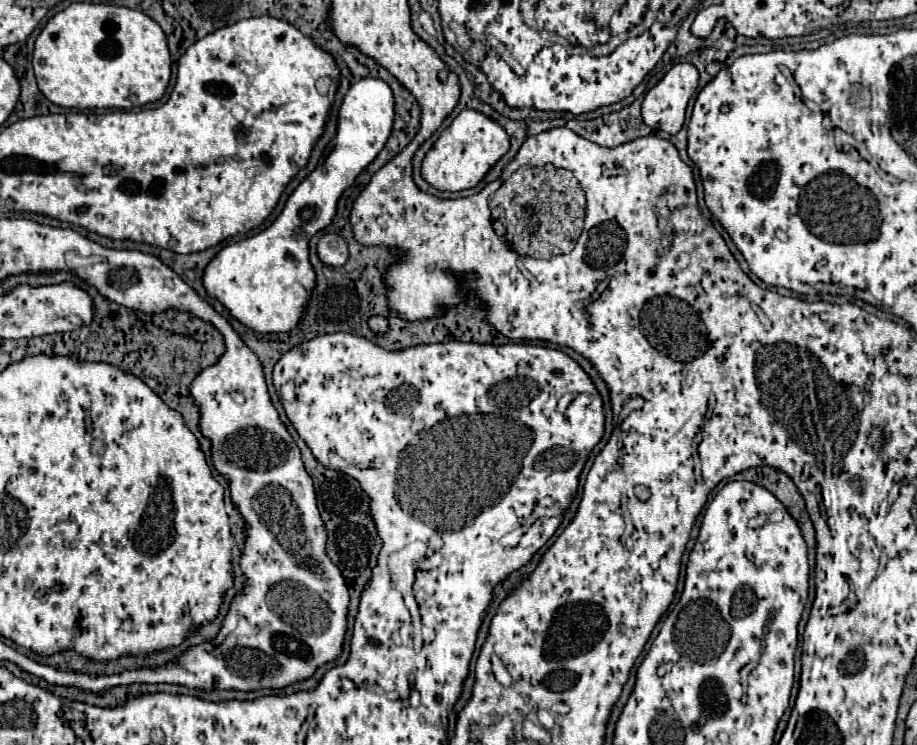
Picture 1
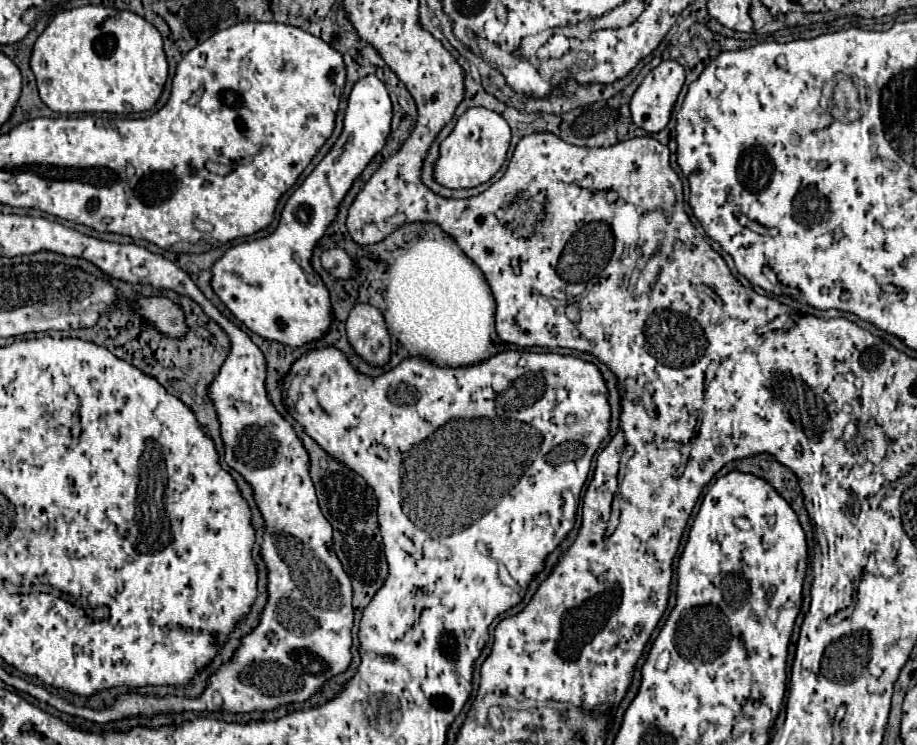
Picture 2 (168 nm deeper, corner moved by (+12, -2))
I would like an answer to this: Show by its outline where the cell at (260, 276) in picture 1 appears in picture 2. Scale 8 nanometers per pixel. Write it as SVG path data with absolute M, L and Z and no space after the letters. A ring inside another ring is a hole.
M373 74L361 78L351 90L339 142L335 142L307 180L289 196L277 230L267 238L229 248L223 258L215 262L213 290L251 332L293 348L317 342L329 332L333 308L329 308L327 286L311 266L313 250L327 226L335 220L339 204L355 178L385 146L391 132L391 116L391 98L385 84Z

